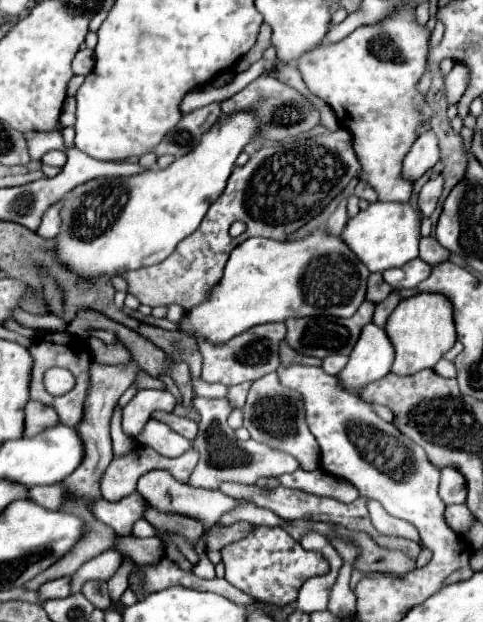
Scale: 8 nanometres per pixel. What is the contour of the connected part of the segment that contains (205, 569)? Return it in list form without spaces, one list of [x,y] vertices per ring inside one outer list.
[[[200,545],[200,553],[198,553],[198,557],[200,557],[200,563],[194,567],[194,573],[198,575],[198,577],[204,577],[204,579],[214,579],[216,577],[216,571],[214,571],[214,565],[208,561],[208,555],[206,555],[206,547],[204,545]]]

